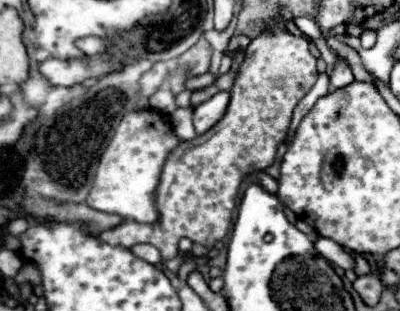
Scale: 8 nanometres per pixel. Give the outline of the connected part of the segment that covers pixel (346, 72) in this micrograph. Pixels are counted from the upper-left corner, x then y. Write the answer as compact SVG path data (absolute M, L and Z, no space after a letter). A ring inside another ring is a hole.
M338 61L338 63L334 65L332 75L330 75L330 85L332 85L332 89L344 87L344 85L348 85L348 83L352 83L352 81L354 81L354 75L352 75L350 65L348 65L346 61Z

